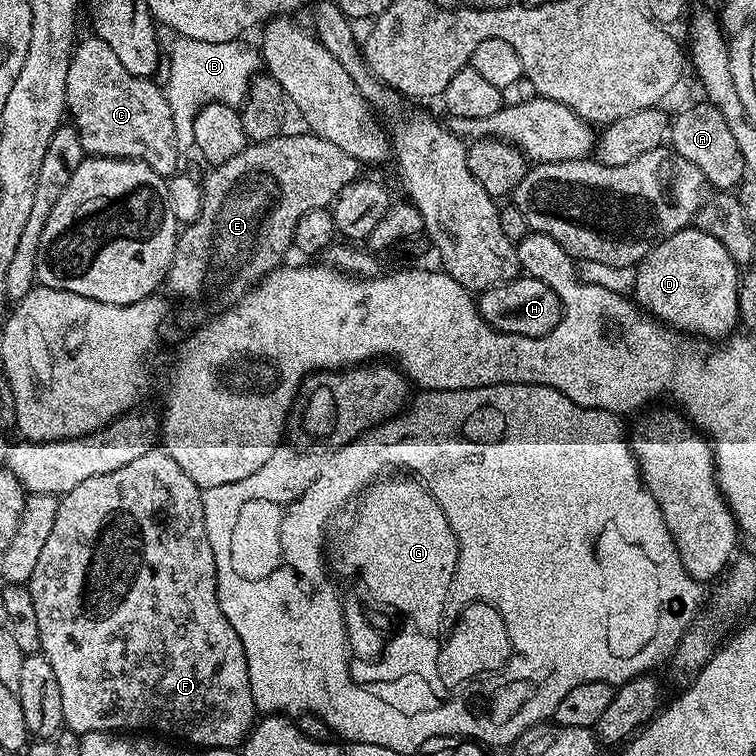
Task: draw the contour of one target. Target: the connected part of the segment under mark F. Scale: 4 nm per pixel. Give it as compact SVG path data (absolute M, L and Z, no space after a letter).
M163 450L147 452L142 454L142 458L129 462L127 466L122 466L122 470L110 470L110 474L98 474L94 478L86 478L86 482L74 486L74 490L65 492L60 497L58 515L54 518L54 530L50 530L50 538L46 538L46 547L38 558L38 566L34 566L34 574L28 580L27 586L30 590L30 598L34 598L34 611L38 617L40 652L46 658L46 662L50 662L50 666L54 669L54 678L58 678L58 690L62 693L62 718L67 731L83 734L86 732L119 733L121 730L143 730L148 734L163 734L165 737L181 736L182 739L189 740L192 744L200 744L201 749L239 749L247 740L248 733L251 732L253 724L258 719L258 713L254 694L250 694L250 674L246 666L246 650L242 650L242 638L238 638L238 634L234 634L234 626L230 626L230 622L226 622L226 614L222 614L222 606L218 606L216 563L214 562L214 550L210 546L210 538L206 534L206 514L202 514L202 490L194 482L194 478L190 478L190 474L186 474L186 470L182 470L182 466L178 466L178 462L174 462L174 458L170 458L168 452Z

